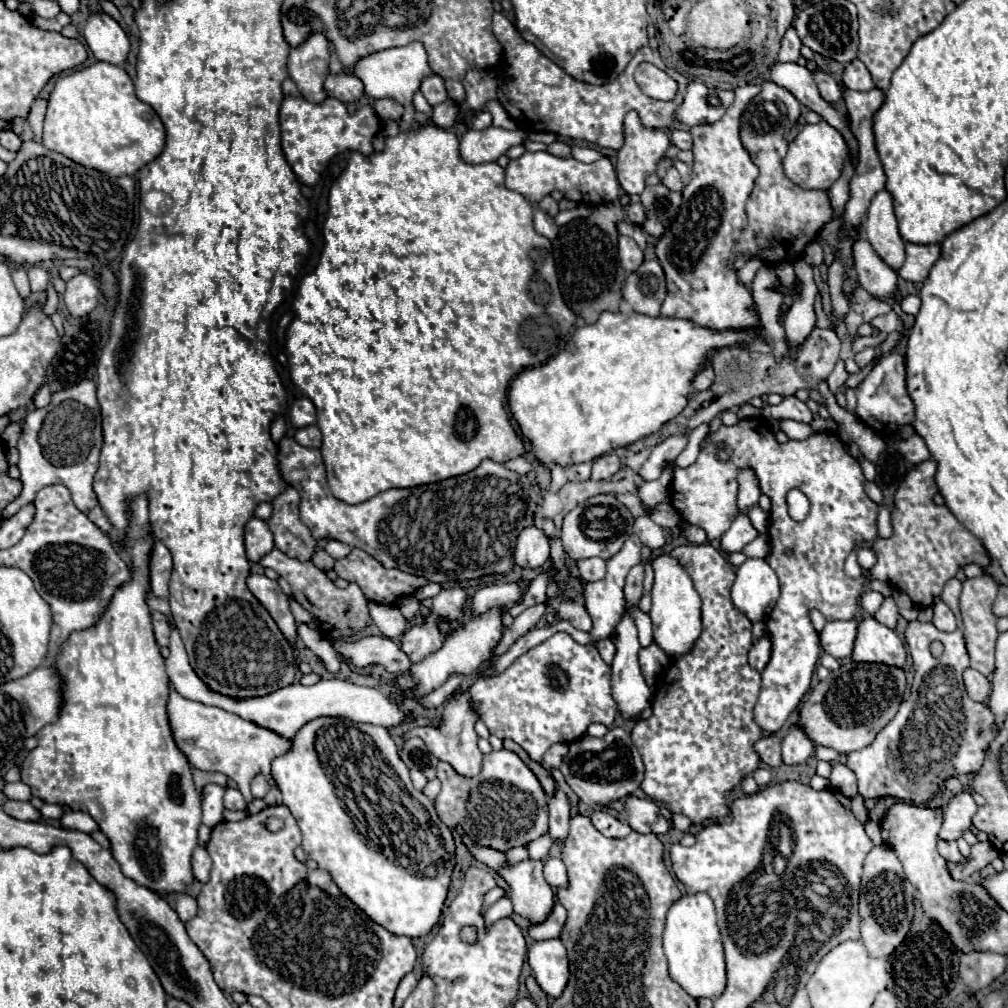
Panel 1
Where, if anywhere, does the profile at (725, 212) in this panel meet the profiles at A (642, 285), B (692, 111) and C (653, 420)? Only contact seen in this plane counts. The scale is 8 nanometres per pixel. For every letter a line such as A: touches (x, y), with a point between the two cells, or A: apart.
A: touches (665, 282)
B: touches (720, 117)
C: touches (710, 329)

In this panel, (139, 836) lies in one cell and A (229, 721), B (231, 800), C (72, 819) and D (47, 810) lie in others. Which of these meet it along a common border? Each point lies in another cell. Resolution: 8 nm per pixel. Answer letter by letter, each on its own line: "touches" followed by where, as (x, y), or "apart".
A: touches (172, 731)
B: apart
C: touches (89, 815)
D: touches (60, 804)

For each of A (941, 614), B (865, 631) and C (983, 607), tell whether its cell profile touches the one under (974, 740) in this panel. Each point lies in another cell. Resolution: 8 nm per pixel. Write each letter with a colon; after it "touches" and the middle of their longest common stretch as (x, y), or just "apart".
A: touches (954, 616)
B: touches (906, 647)
C: touches (962, 623)

